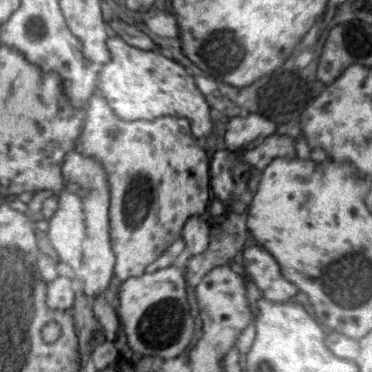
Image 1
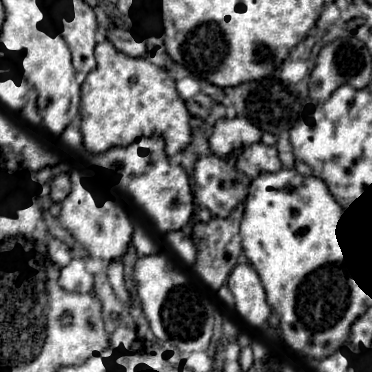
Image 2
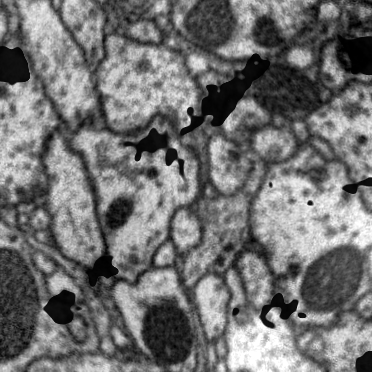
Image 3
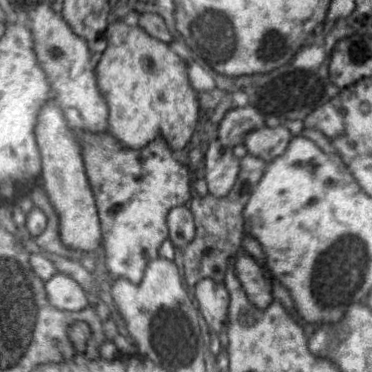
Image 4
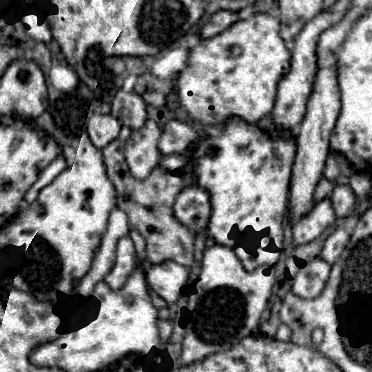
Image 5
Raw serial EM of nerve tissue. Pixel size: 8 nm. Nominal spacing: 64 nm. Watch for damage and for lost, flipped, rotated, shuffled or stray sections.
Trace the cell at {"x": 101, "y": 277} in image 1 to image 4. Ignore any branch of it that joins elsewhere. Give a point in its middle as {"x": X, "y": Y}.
{"x": 63, "y": 182}

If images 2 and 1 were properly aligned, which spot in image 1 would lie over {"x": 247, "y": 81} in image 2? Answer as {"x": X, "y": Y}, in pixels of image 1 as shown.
{"x": 260, "y": 80}

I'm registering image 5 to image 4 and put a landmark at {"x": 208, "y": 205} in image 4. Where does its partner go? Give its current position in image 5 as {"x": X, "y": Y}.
{"x": 154, "y": 185}

